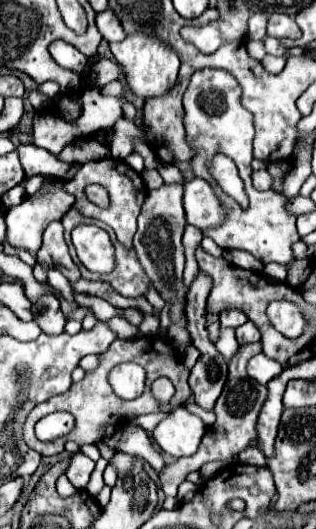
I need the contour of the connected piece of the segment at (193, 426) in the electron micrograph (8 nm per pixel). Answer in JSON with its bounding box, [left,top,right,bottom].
[152,406,206,458]

